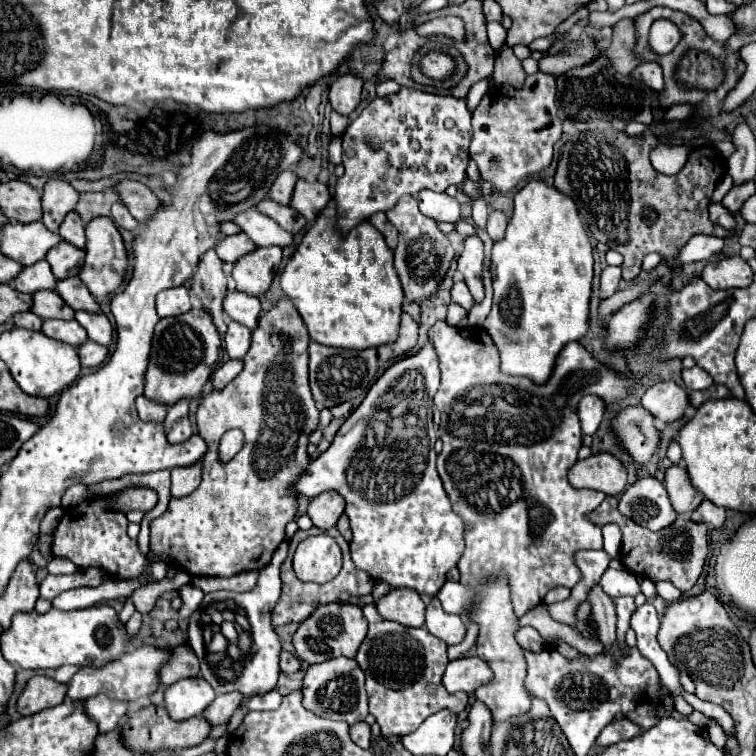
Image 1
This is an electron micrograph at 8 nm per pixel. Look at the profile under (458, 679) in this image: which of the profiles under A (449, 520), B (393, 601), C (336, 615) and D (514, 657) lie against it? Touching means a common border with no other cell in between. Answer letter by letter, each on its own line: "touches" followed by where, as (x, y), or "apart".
A: apart
B: apart
C: apart
D: touches (488, 666)

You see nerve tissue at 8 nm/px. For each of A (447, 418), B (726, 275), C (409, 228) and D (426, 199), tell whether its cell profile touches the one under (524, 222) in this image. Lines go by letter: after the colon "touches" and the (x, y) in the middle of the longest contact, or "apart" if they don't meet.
A: touches (524, 376)
B: apart
C: apart
D: apart

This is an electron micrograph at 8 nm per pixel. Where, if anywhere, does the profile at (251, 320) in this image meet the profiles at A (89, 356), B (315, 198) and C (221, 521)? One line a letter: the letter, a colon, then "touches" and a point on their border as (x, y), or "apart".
A: apart
B: apart
C: touches (258, 322)

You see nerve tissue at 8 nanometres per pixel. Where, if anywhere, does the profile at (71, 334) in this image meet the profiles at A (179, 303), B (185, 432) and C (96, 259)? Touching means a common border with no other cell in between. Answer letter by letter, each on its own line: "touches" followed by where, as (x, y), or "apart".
A: apart
B: apart
C: apart

